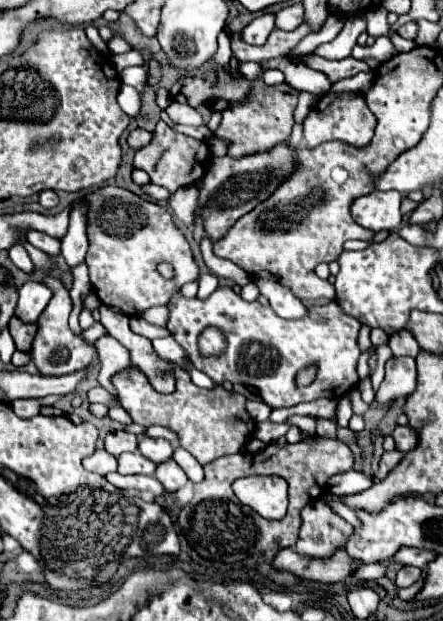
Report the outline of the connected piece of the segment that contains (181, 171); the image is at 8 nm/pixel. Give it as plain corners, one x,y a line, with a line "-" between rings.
160,120
154,130
152,144
136,152
134,164
146,170
154,184
164,186
168,192
176,192
182,186
192,186
202,180
202,176
206,174
206,166
210,166
210,148
206,140
196,140
186,134
178,134
166,122

